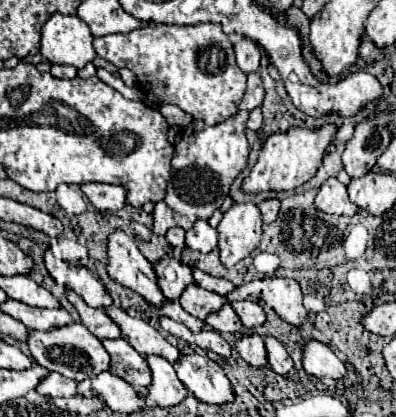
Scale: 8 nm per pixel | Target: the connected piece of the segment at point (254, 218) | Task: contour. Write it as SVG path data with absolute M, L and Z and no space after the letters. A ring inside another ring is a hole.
M233 204L217 226L219 258L225 268L249 256L261 240L261 212L253 204Z

